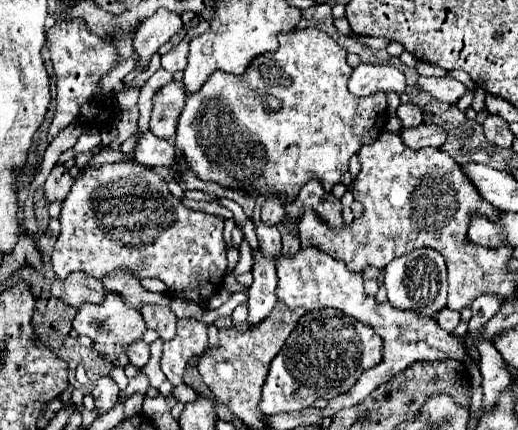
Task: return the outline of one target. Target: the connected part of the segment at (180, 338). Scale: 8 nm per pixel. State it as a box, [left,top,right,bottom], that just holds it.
[160,318,208,387]

